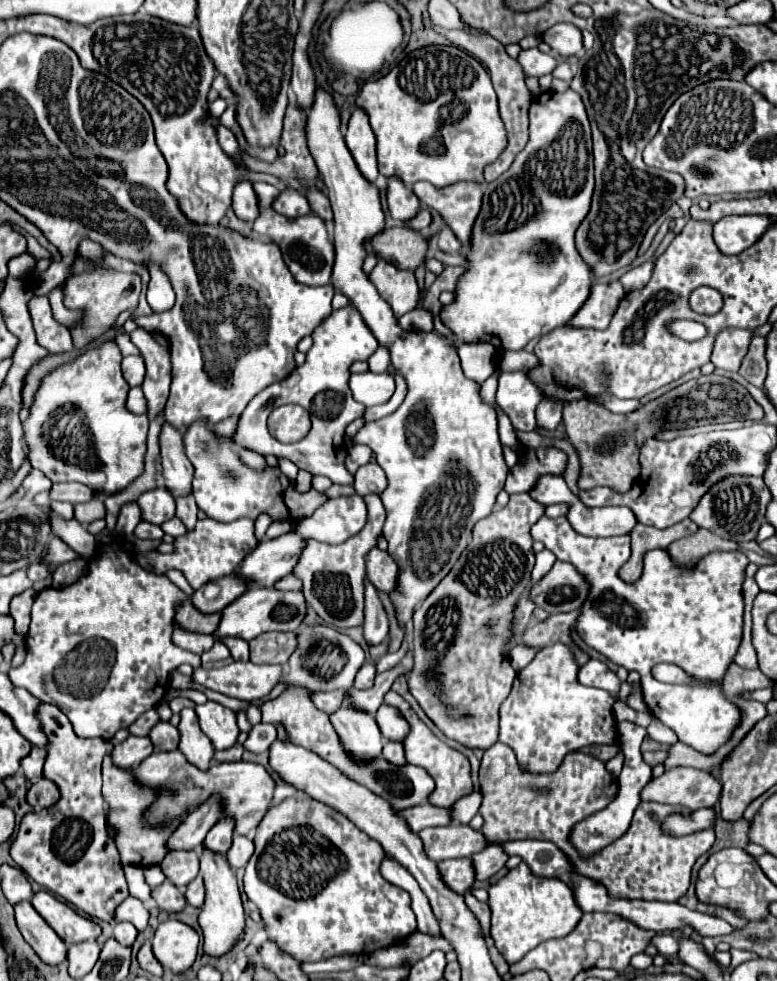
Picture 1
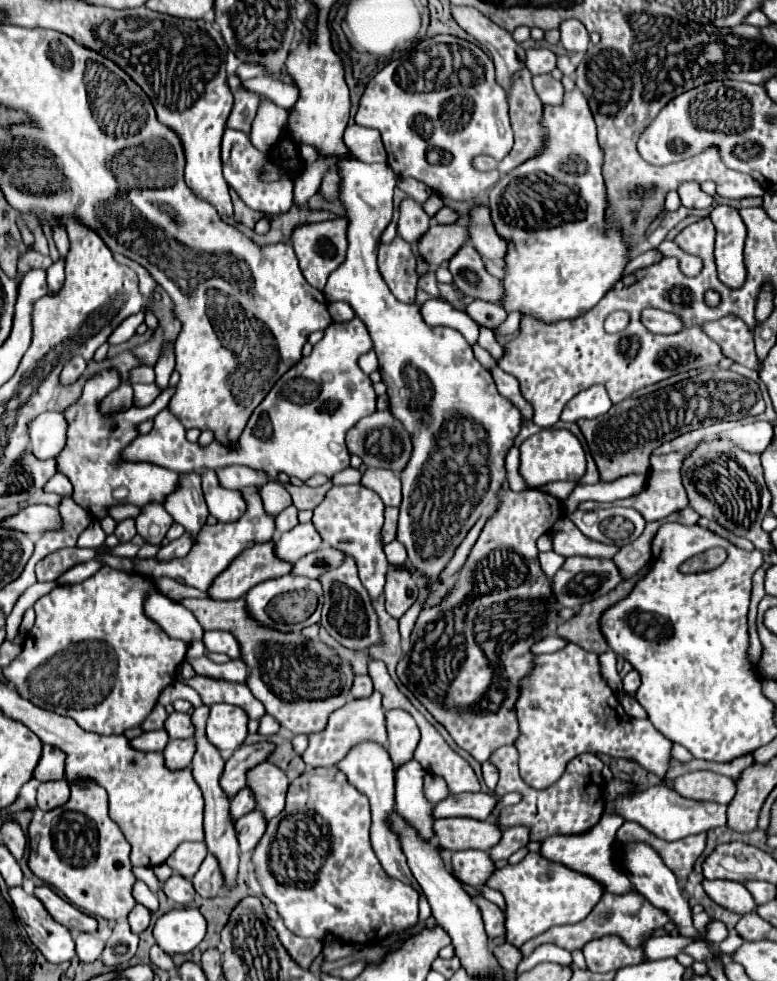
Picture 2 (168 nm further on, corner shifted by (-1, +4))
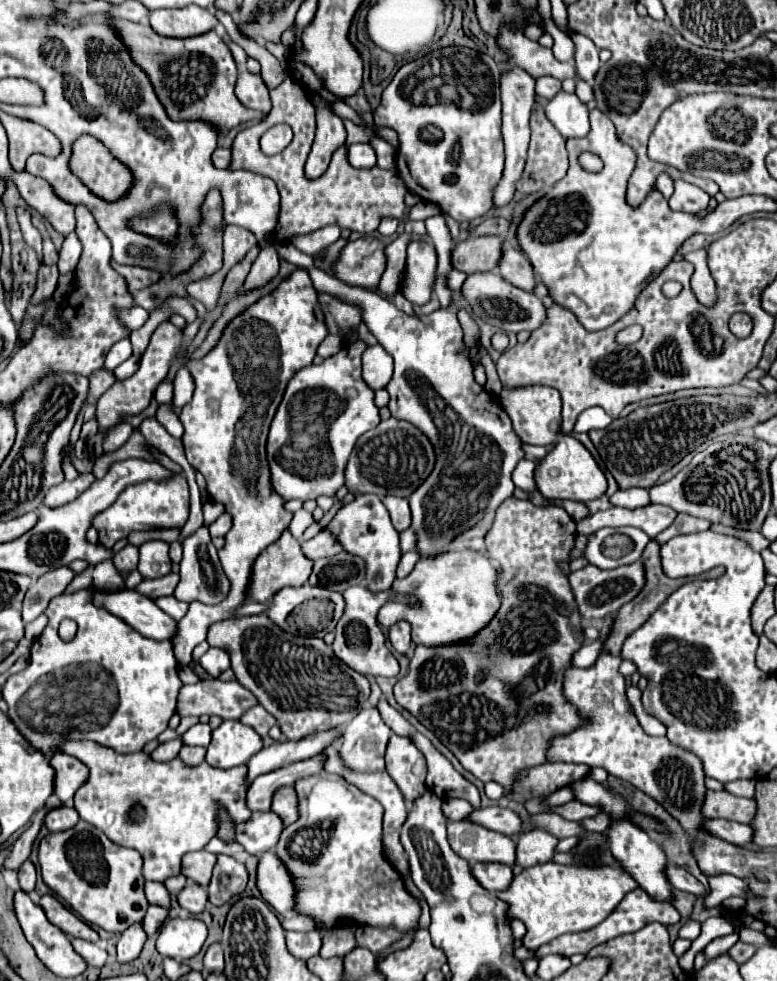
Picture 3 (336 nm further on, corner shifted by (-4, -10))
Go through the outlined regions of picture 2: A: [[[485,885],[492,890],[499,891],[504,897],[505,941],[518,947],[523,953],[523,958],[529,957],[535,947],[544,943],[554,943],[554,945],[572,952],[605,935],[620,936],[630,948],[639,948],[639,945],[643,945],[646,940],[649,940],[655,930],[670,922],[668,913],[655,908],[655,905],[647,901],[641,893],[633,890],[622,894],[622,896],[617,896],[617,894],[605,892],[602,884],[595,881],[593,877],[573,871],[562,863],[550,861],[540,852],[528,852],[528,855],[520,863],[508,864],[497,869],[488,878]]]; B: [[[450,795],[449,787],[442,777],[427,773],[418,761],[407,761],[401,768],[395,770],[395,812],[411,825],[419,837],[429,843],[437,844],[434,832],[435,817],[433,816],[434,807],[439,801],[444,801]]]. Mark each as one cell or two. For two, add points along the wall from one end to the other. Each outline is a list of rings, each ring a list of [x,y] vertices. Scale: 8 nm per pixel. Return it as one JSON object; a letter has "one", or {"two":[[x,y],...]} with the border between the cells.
{"A":{"two":[[605,892],[589,913],[581,920],[574,923],[554,925],[532,936],[518,947]]},"B":{"two":[[427,773],[424,776],[423,793],[435,805]]}}

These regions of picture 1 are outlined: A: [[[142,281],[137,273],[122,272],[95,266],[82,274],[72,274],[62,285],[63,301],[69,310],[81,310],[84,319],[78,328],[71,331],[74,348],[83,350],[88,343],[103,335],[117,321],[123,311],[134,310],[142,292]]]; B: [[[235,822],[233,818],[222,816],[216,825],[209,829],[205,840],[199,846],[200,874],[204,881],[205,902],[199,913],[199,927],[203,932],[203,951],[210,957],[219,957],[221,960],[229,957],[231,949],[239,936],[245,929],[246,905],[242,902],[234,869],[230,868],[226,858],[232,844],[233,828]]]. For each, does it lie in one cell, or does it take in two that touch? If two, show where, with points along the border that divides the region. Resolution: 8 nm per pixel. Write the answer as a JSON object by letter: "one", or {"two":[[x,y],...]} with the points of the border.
{"A":"one","B":{"two":[[199,848],[202,847],[212,852],[225,854]]}}

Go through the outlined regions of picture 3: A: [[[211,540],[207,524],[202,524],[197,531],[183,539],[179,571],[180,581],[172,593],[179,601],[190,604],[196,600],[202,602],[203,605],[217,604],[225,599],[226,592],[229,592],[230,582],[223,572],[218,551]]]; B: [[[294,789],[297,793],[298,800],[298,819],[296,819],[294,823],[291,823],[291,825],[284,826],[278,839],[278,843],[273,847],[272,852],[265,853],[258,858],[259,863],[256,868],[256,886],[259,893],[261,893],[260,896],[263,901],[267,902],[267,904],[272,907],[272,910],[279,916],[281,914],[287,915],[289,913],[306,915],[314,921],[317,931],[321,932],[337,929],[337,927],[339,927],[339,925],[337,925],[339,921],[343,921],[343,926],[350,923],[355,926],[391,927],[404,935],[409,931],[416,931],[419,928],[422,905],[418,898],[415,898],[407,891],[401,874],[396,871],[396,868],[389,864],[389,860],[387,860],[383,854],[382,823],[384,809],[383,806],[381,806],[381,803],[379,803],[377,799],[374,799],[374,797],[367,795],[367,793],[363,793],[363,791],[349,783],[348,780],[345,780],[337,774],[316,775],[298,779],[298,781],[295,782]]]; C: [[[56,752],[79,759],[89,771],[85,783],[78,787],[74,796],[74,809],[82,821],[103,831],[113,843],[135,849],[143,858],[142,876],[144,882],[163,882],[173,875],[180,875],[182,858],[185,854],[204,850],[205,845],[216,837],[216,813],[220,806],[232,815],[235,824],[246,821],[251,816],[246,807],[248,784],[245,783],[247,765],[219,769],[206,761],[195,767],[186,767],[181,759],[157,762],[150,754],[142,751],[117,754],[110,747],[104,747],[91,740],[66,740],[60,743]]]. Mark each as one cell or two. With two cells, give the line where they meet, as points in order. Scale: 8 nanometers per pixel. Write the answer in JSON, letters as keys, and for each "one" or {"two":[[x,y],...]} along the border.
{"A":"one","B":{"two":[[272,851],[284,867],[293,885],[292,912]]},"C":"one"}

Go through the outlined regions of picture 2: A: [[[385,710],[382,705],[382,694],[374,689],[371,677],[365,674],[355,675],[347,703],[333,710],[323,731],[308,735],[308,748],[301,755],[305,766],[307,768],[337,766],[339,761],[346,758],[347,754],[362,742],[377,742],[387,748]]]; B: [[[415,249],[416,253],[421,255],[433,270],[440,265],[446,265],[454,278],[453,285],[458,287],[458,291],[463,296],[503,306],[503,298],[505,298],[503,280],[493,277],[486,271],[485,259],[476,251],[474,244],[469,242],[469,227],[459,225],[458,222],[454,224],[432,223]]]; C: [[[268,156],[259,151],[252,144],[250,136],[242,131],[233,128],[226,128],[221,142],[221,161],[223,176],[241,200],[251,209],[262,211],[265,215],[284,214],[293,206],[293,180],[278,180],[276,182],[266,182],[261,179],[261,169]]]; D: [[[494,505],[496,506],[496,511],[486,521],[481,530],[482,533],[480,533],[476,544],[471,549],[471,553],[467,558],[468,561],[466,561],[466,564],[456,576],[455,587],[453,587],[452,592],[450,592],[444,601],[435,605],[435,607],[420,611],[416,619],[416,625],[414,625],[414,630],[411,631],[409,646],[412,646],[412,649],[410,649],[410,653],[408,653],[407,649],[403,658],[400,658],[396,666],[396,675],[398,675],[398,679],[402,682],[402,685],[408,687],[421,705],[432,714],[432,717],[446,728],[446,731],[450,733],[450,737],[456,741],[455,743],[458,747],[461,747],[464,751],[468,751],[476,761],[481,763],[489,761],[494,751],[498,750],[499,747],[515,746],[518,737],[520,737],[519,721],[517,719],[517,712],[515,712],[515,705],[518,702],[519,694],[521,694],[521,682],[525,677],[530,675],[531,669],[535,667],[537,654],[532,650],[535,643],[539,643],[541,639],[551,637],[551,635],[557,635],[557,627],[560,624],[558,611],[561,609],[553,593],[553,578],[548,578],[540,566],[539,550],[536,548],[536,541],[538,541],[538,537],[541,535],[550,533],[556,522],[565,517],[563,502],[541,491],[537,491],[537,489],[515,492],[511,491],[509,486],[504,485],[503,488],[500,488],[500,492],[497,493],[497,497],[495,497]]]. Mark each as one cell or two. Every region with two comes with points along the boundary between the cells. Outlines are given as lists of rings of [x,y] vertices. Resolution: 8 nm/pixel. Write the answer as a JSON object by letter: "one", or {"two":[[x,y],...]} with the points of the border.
{"A":{"two":[[374,689],[372,693],[365,697],[349,697]]},"B":{"two":[[468,242],[449,259],[446,265]]},"C":"one","D":"one"}

